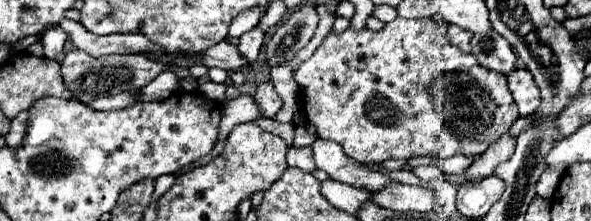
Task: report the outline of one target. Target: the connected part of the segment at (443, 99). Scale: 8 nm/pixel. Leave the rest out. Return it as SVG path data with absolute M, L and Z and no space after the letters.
M397 16L393 22L385 24L377 32L369 30L369 28L363 28L363 30L347 28L341 34L329 32L323 38L323 42L315 48L313 56L299 64L299 68L293 72L293 80L297 82L301 96L303 96L301 112L307 118L307 122L311 126L315 126L317 136L323 138L323 140L333 140L333 142L341 144L345 154L355 158L361 164L379 164L379 162L389 160L389 158L407 160L407 158L413 158L413 156L437 156L437 158L449 158L449 156L455 156L455 154L477 156L477 154L483 154L483 150L487 150L493 142L497 142L509 130L511 122L515 122L515 118L519 118L517 106L515 106L513 96L507 88L507 78L503 74L497 74L493 70L479 66L479 62L473 54L465 54L455 44L451 44L449 38L447 38L447 24L437 24L433 18L407 20L407 18Z

